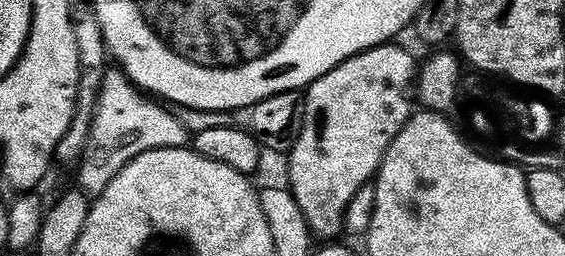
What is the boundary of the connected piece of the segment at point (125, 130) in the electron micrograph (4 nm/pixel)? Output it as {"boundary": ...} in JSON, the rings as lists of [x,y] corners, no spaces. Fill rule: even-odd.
{"boundary":[[[108,67],[97,104],[94,106],[90,136],[77,163],[78,185],[89,196],[98,196],[133,156],[153,148],[179,147],[188,143],[189,133],[165,106],[135,87],[123,70]]]}

